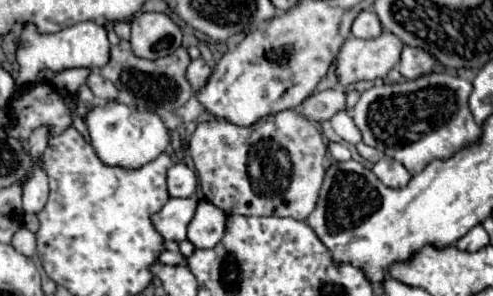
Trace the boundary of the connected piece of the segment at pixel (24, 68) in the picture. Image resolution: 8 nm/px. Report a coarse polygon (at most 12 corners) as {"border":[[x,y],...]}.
{"border":[[83,21],[57,33],[25,23],[17,43],[17,91],[35,73],[109,61],[103,25]]}

